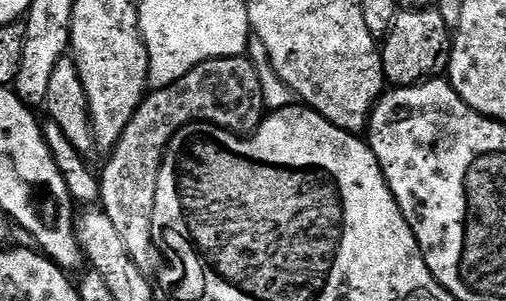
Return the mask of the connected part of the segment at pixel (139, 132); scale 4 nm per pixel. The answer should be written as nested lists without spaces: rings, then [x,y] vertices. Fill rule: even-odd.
[[[247,55],[209,59],[205,63],[193,67],[193,71],[189,71],[189,75],[181,75],[181,79],[177,79],[177,83],[164,89],[148,92],[144,97],[133,117],[129,119],[121,139],[117,139],[117,143],[109,150],[108,157],[111,158],[104,163],[103,173],[101,171],[98,174],[98,204],[103,213],[109,215],[109,220],[113,223],[113,228],[121,234],[121,239],[124,241],[129,255],[133,255],[133,263],[137,263],[137,267],[143,273],[154,274],[155,264],[160,264],[161,261],[153,243],[151,223],[153,221],[155,192],[157,191],[157,175],[161,171],[163,156],[173,134],[181,127],[194,121],[207,121],[211,125],[227,129],[230,133],[250,135],[262,123],[264,116],[261,79],[258,78],[257,67]]]

